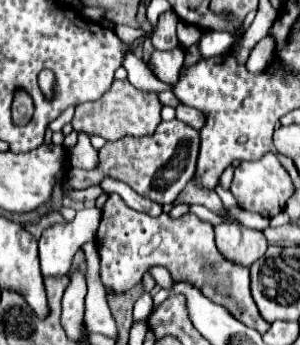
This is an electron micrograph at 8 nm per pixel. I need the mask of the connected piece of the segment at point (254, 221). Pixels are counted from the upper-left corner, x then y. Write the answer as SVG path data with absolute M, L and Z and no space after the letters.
M236 209L230 217L236 217L238 221L248 228L257 229L263 231L267 227L269 227L269 218L262 217L258 213L252 213L243 209Z

